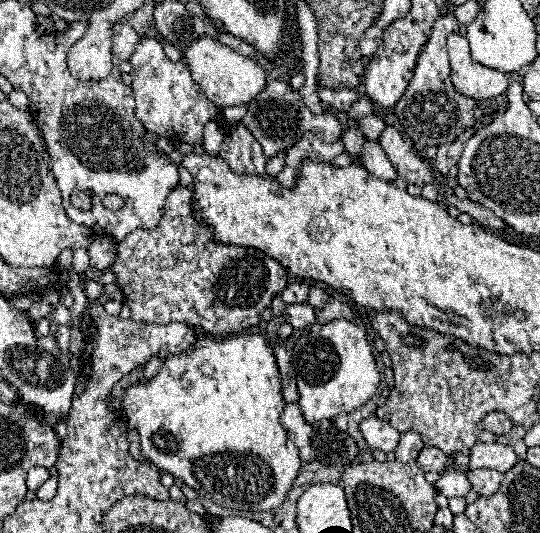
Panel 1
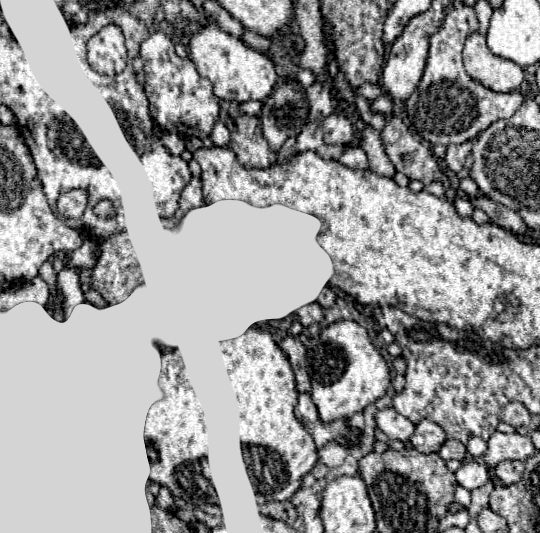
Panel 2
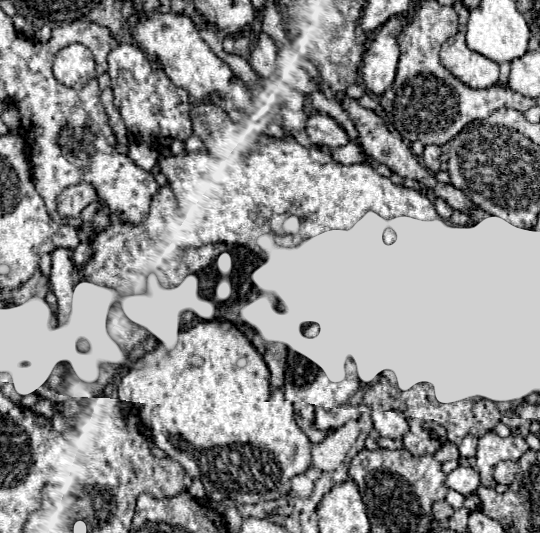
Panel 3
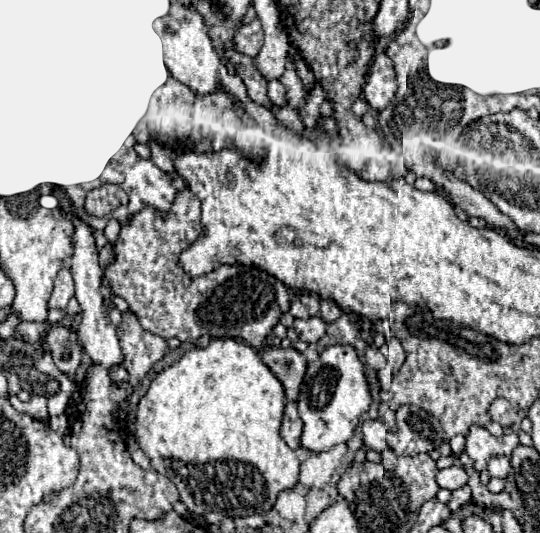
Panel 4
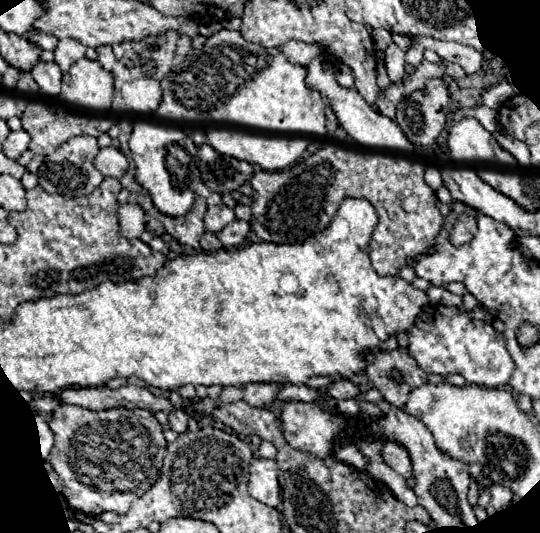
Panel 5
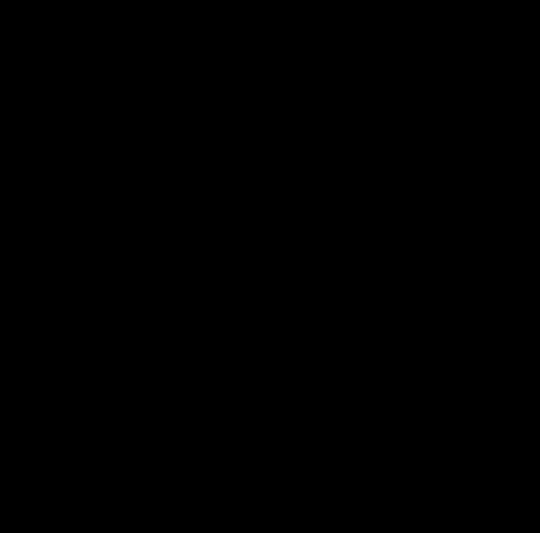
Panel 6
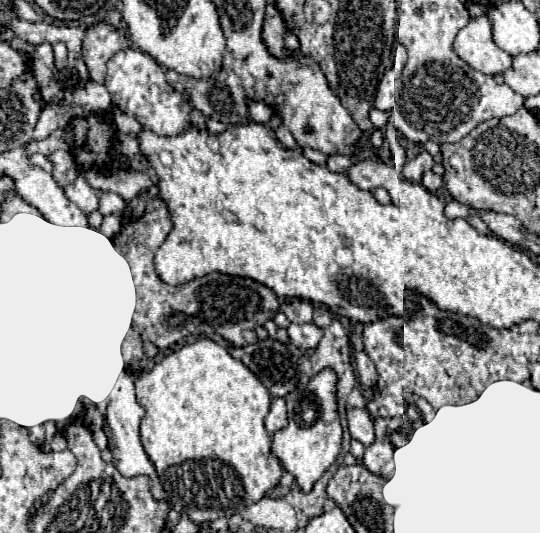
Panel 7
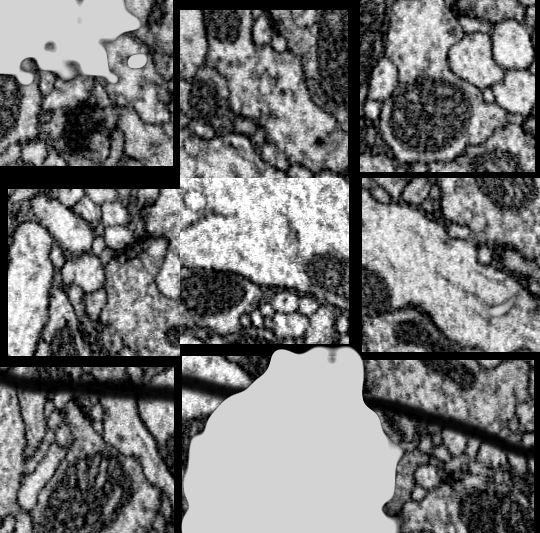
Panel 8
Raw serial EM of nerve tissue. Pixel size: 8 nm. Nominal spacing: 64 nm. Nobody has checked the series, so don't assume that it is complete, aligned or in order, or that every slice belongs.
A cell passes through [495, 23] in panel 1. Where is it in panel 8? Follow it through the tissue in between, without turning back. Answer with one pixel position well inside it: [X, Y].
[512, 45]

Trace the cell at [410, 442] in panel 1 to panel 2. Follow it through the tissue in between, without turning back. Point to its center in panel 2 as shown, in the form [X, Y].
[430, 436]

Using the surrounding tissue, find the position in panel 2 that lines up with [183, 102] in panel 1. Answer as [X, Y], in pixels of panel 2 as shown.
[193, 98]

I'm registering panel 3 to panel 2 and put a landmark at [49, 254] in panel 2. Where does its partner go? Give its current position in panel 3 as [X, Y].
[46, 255]

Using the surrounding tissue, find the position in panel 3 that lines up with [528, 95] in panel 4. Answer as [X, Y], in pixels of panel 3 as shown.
[527, 98]

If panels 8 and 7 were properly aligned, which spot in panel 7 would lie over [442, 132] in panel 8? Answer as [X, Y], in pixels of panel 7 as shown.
[450, 115]

